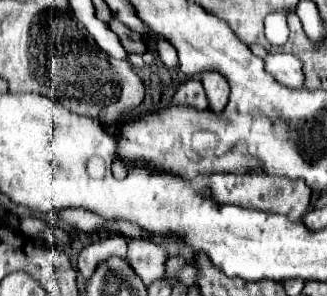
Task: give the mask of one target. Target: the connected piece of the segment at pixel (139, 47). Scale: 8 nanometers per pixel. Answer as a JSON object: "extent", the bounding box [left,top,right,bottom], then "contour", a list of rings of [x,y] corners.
{"extent":[109,19,147,53],"contour":[[[111,19],[109,23],[109,29],[113,31],[113,33],[117,33],[117,37],[121,39],[121,43],[123,43],[123,47],[127,49],[127,53],[145,53],[147,49],[145,49],[145,43],[143,43],[143,39],[141,39],[141,35],[139,33],[135,33],[135,31],[131,31],[131,29],[127,29],[123,23],[119,23],[117,19]]]}

